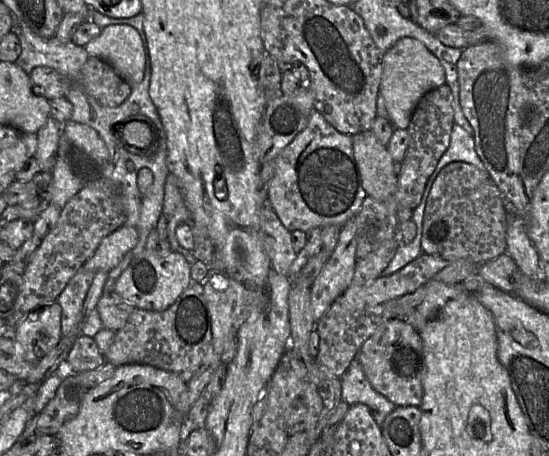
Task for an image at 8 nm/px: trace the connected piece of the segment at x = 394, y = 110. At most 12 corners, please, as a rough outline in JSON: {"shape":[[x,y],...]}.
{"shape":[[400,38],[383,57],[380,94],[406,129],[419,100],[446,84],[420,41]]}

